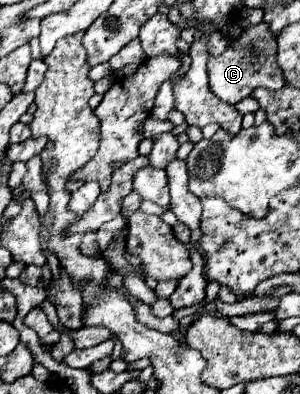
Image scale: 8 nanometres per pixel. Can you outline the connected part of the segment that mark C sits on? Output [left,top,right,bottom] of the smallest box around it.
[208,22,284,104]

